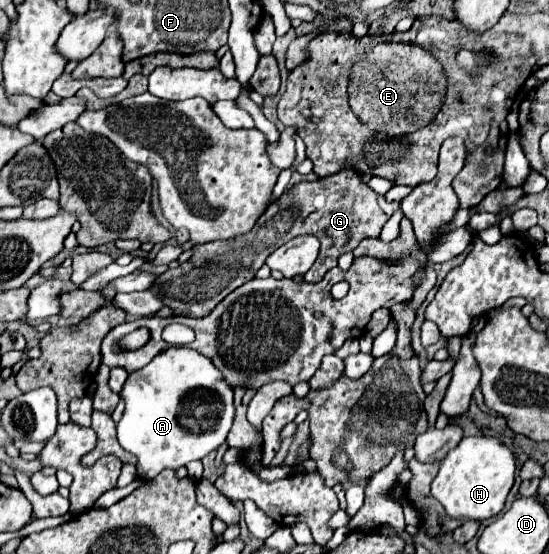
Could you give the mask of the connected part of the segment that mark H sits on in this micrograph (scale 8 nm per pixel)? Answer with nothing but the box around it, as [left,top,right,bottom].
[432,437,516,521]

